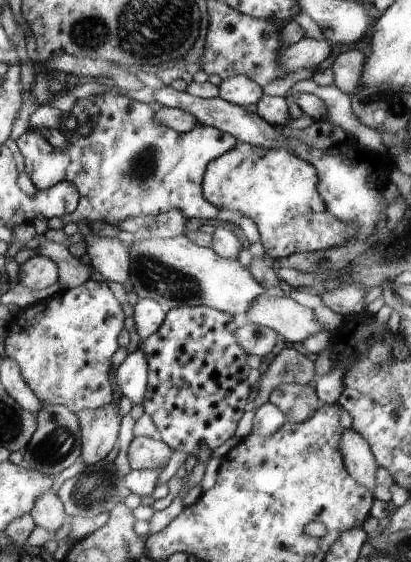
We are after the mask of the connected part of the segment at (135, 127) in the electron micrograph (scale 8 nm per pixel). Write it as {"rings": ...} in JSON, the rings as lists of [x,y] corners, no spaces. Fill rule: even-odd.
{"rings":[[[98,81],[103,86],[100,95],[78,99],[65,116],[76,116],[80,122],[78,132],[62,131],[67,145],[64,150],[53,147],[45,138],[29,128],[17,141],[23,155],[25,173],[32,179],[37,190],[48,190],[63,181],[72,183],[80,194],[77,209],[69,215],[47,220],[49,228],[63,229],[67,223],[86,221],[88,226],[103,221],[119,226],[127,218],[156,216],[161,212],[179,210],[187,219],[215,219],[219,213],[203,192],[204,173],[208,164],[236,147],[238,138],[224,130],[197,123],[191,132],[179,133],[162,124],[153,112],[153,107],[133,100],[127,94],[119,93],[117,86],[109,81]]]}

